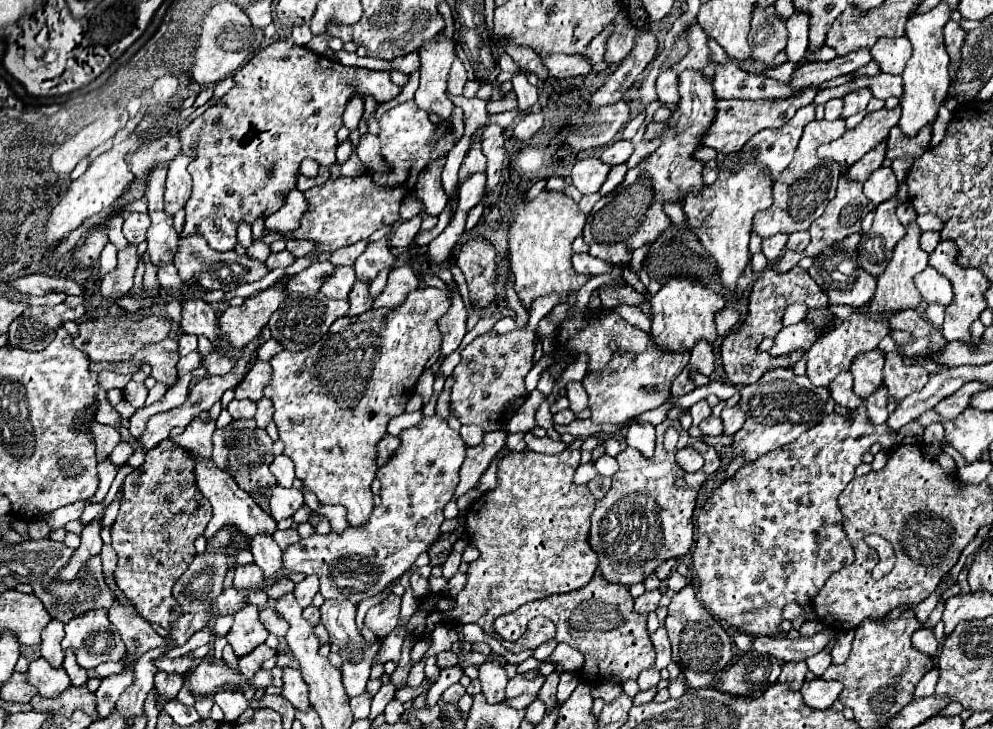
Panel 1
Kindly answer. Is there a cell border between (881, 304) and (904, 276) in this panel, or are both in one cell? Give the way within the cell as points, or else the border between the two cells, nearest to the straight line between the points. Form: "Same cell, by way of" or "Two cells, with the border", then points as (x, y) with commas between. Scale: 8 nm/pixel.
Same cell, by way of (887, 285)

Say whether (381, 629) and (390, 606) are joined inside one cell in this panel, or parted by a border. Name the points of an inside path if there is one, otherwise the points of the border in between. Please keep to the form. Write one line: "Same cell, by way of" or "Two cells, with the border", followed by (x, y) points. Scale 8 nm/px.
Same cell, by way of (384, 618)

